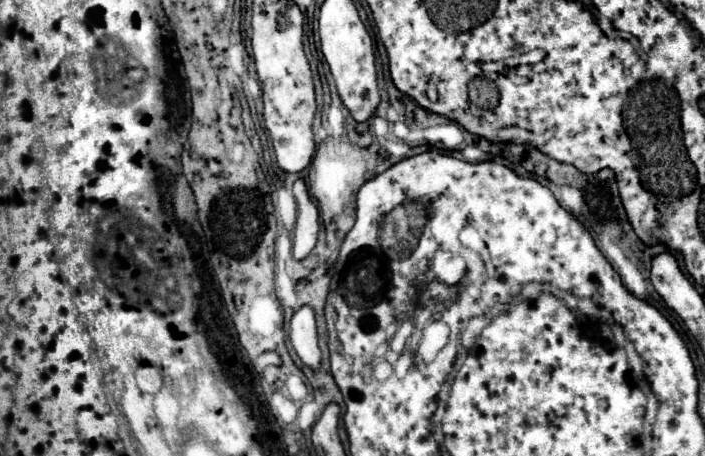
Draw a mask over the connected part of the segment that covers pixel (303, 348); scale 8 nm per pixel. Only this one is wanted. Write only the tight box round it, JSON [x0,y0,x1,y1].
[289,305,321,369]

